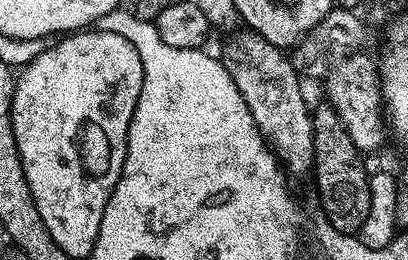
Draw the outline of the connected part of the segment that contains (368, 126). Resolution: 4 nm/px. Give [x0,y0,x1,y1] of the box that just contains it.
[323,51,390,154]

